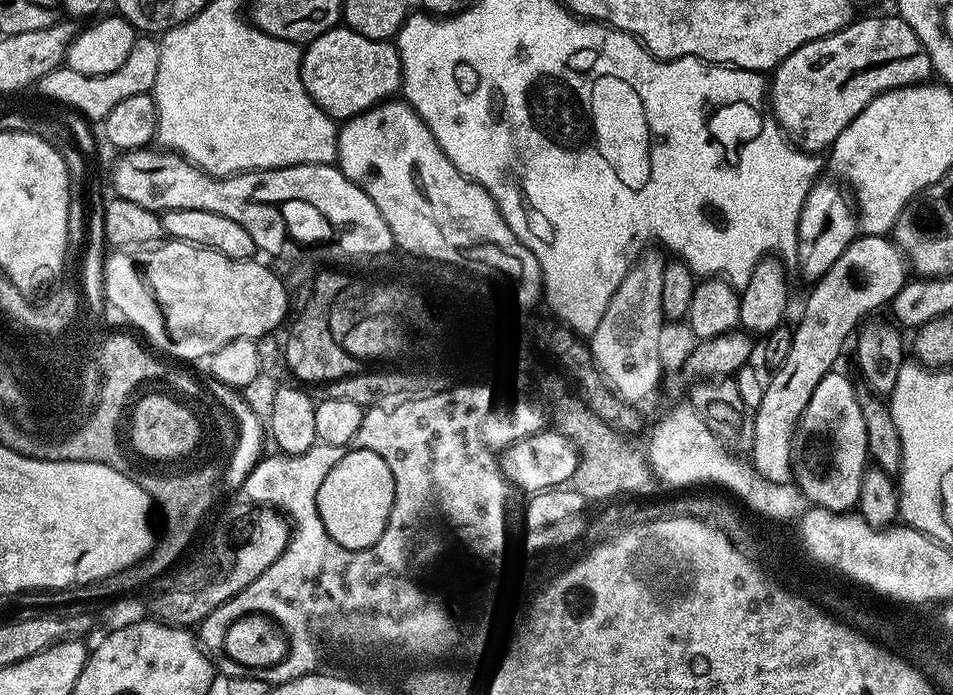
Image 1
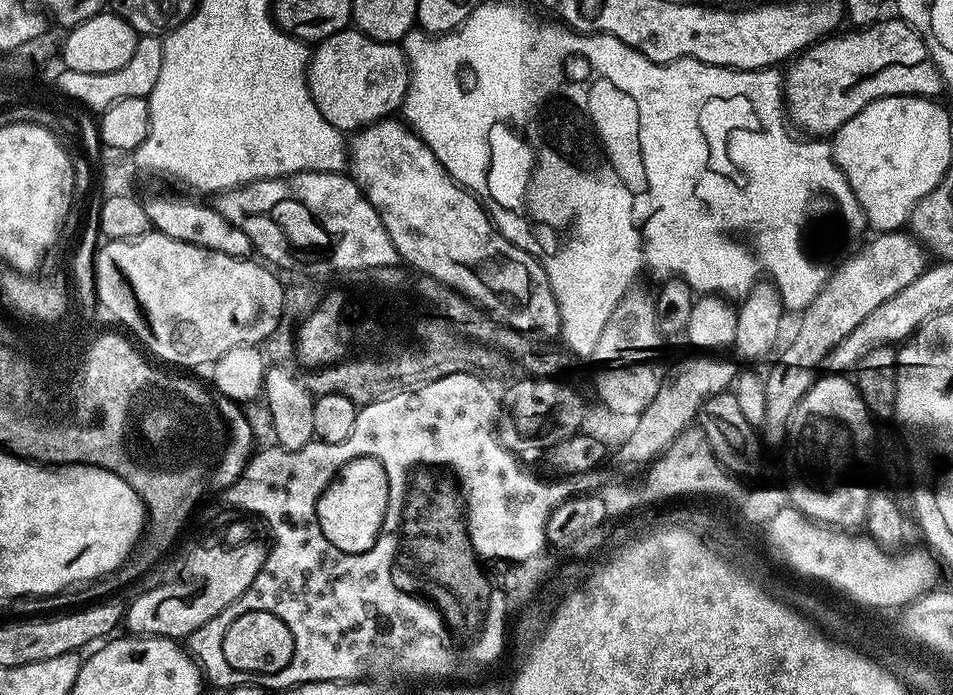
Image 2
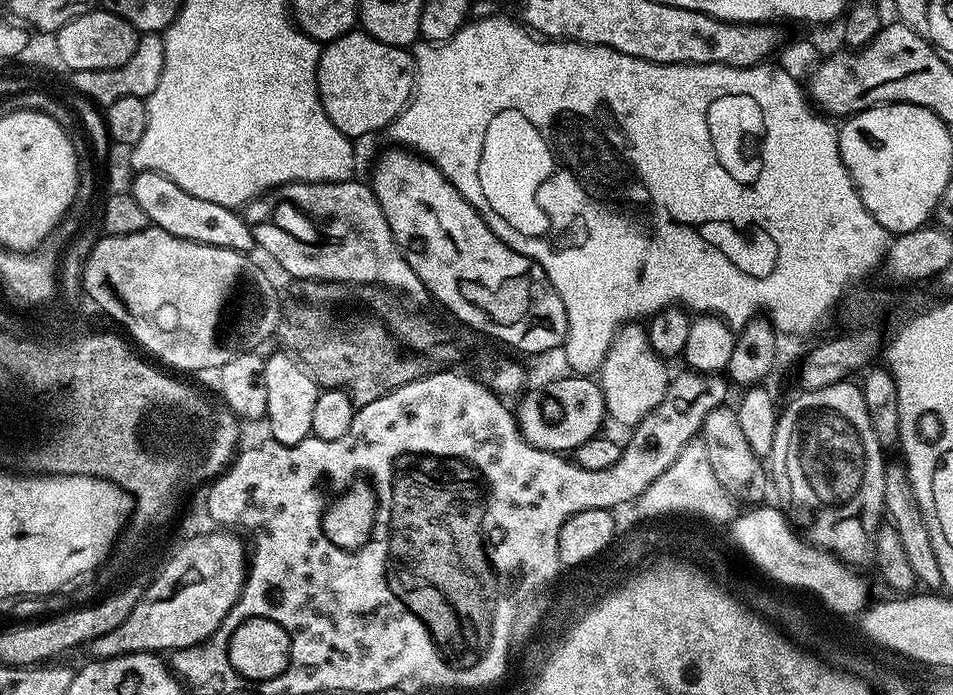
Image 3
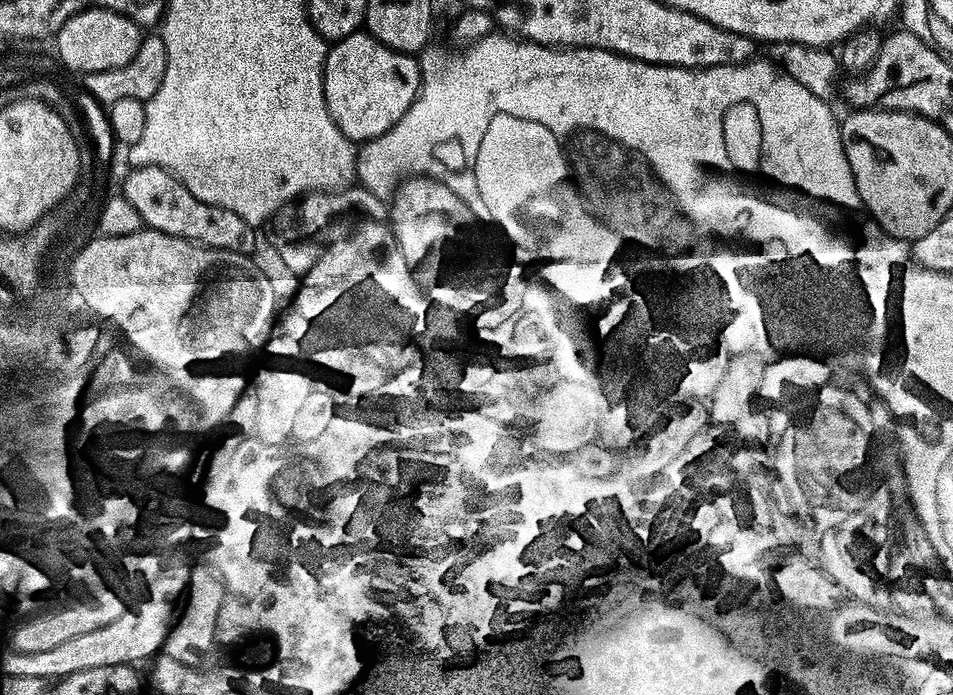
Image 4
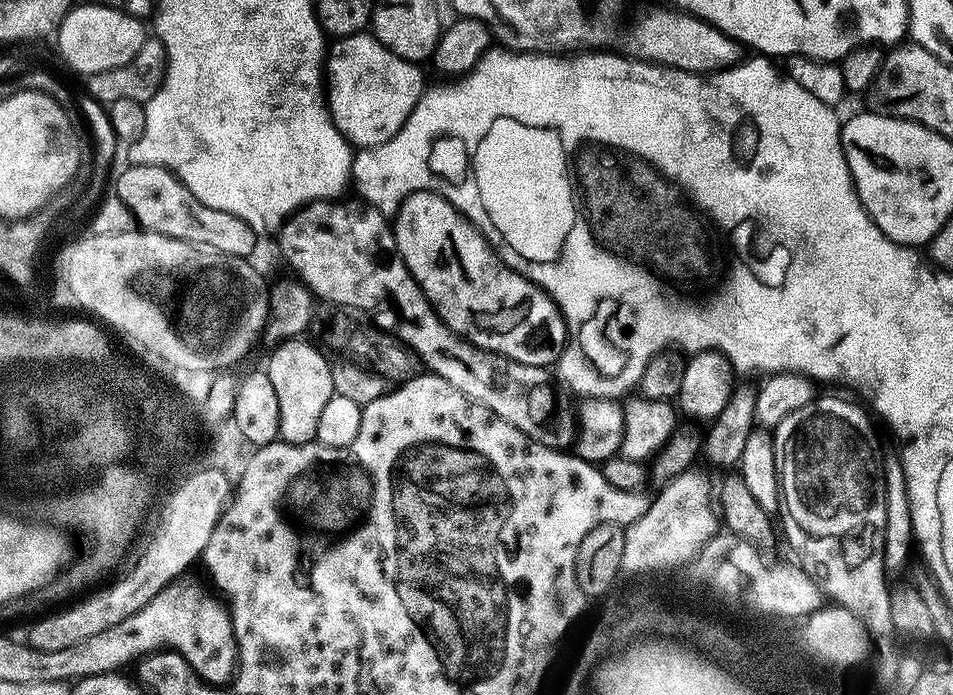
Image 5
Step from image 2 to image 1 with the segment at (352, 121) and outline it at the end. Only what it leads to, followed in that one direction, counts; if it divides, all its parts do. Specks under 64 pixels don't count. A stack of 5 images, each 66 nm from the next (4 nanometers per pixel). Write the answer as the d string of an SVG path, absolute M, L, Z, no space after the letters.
M347 26L331 28L324 36L307 41L302 54L302 82L310 98L314 98L317 106L336 122L349 120L366 108L395 97L402 81L402 62L395 43L374 42L356 35L356 31Z

